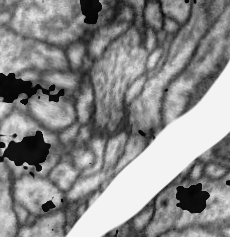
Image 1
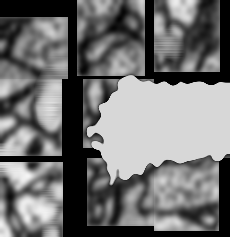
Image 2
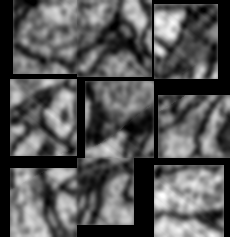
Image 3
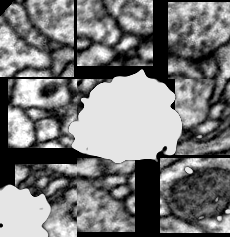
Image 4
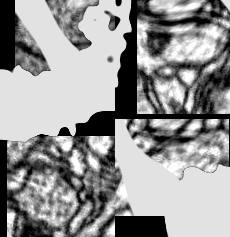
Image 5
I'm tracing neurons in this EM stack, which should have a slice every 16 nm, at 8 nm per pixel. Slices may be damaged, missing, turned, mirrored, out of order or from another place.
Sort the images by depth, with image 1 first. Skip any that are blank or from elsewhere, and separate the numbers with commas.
1, 4, 2, 3, 5

